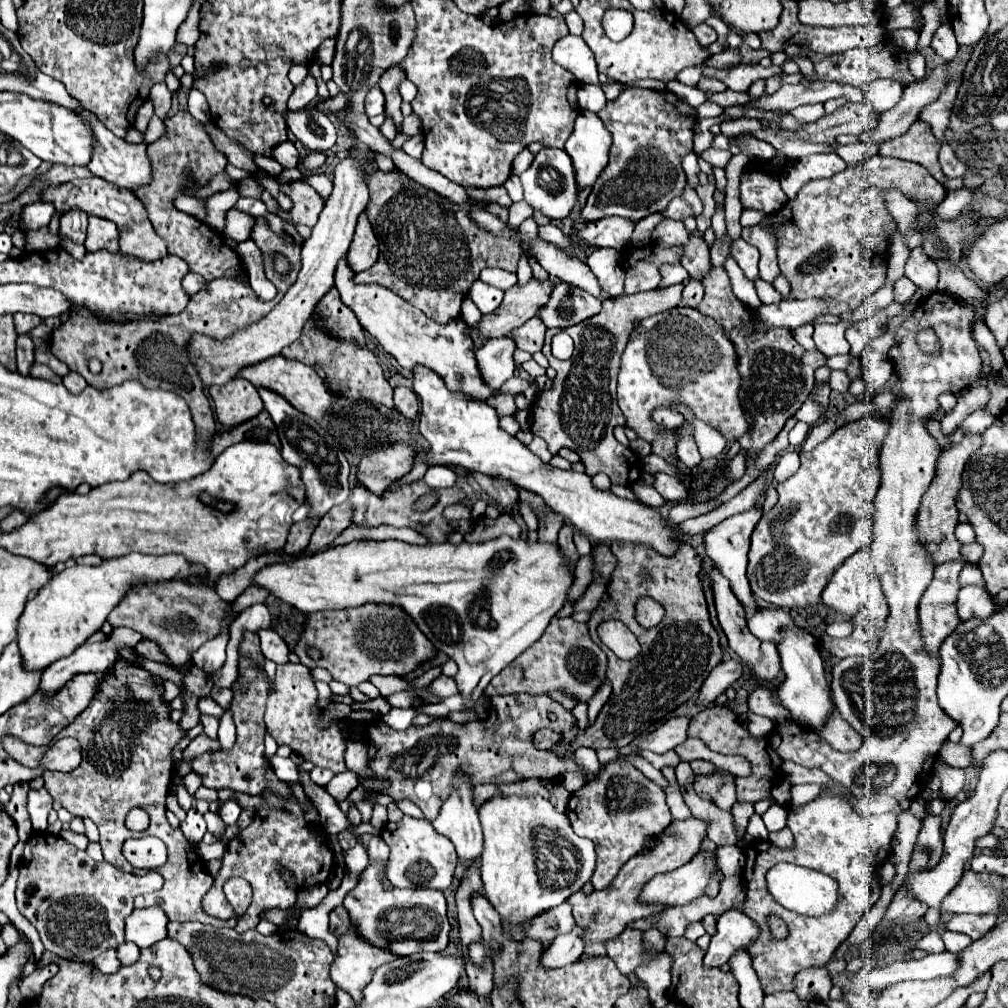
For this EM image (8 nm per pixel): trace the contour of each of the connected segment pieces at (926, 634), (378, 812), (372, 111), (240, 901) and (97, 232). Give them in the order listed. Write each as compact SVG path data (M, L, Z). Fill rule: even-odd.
M946 561L942 565L938 565L934 569L934 579L928 585L928 589L924 591L922 599L920 599L920 627L922 627L922 641L924 641L924 649L928 653L932 653L934 657L938 657L938 647L942 645L942 641L956 629L958 621L958 613L956 613L956 595L960 589L958 583L958 573L962 571L964 561Z
M375 805L370 823L374 827L382 829L383 825L385 826L387 822L387 807L382 805Z
M374 87L366 95L366 115L374 117L374 115L382 115L382 113L384 113L384 97L382 97L382 91L378 87Z
M234 877L224 884L223 890L226 893L228 901L232 903L234 911L238 915L242 915L252 901L251 886L243 878Z
M90 215L84 247L88 251L106 249L106 251L116 253L118 251L118 227L108 219L100 219L100 217Z

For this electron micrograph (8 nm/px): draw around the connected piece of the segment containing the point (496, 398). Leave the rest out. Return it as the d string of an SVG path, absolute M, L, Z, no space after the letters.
M492 395L486 403L488 405L494 405L494 409L498 411L498 417L512 415L516 411L516 405L514 405L514 397L512 395Z

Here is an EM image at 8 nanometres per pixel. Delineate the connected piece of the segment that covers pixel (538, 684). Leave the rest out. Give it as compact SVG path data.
M554 617L540 641L526 649L518 659L514 659L502 673L498 673L490 681L490 685L486 687L486 695L494 697L510 693L548 693L552 689L564 689L578 701L588 701L594 691L606 681L606 667L608 657L590 639L586 623L578 623L572 617Z

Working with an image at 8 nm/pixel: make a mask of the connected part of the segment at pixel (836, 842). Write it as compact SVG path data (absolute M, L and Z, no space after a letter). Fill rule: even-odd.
M820 795L818 799L796 805L788 809L788 829L794 833L796 845L792 849L780 849L776 845L760 843L760 859L748 859L746 863L746 901L742 905L734 905L734 909L746 913L752 921L756 921L760 935L748 947L748 955L752 959L752 967L762 983L762 991L776 993L776 991L792 991L794 977L808 967L824 967L830 957L834 955L836 947L852 933L856 923L864 917L864 913L880 897L880 881L876 879L876 868L888 858L892 839L896 833L898 820L895 816L880 814L860 817L848 807L840 795ZM780 861L796 863L814 871L822 871L830 875L838 883L838 893L842 893L842 901L838 901L836 909L822 915L822 917L806 917L796 915L783 908L773 899L766 886L766 873ZM780 915L790 929L790 935L782 941L774 941L768 933L766 917Z

